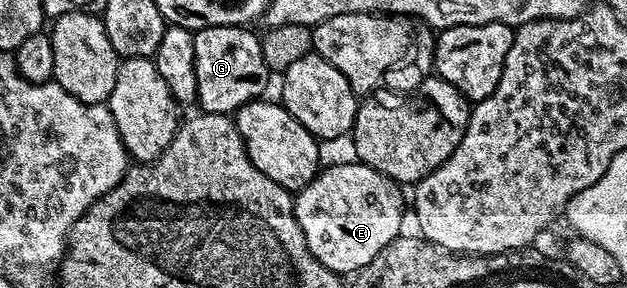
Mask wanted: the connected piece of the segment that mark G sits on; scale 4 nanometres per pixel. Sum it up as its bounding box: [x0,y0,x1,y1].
[194,26,273,115]

